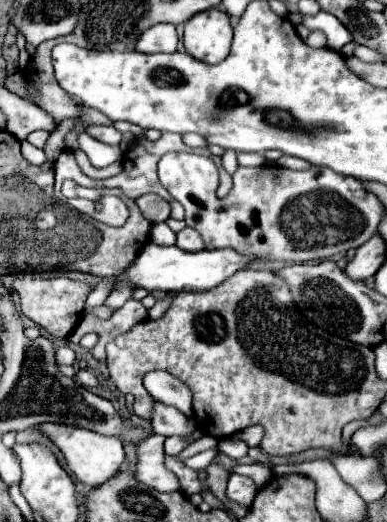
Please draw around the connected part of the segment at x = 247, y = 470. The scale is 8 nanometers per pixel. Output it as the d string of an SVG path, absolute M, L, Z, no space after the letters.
M251 463L251 465L237 465L237 467L233 467L233 471L235 473L239 473L239 475L245 475L245 477L249 477L249 479L253 479L253 483L259 487L259 489L263 489L265 485L267 485L267 481L271 479L271 467L269 465L263 465L263 463Z

